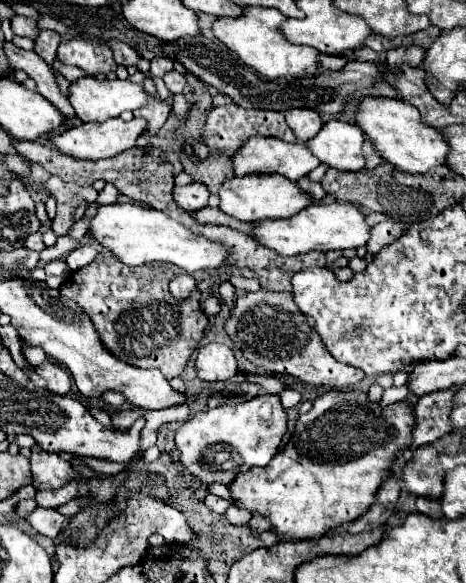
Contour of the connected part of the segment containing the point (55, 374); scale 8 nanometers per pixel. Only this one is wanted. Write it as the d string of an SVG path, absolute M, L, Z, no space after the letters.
M50 360L42 362L40 366L36 366L36 372L48 382L50 392L60 394L60 396L70 392L70 374L56 362L50 362Z

